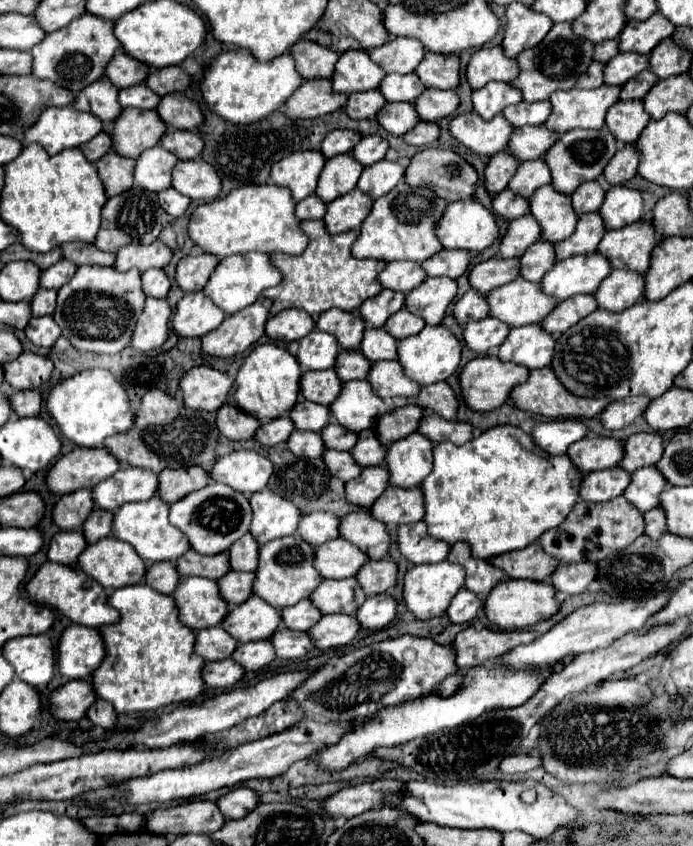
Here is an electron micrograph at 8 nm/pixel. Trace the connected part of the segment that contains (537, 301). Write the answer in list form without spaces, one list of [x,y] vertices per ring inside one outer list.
[[[516,278],[514,282],[492,290],[488,294],[488,304],[490,316],[510,326],[526,326],[542,322],[554,310],[558,298],[544,294],[540,284]]]

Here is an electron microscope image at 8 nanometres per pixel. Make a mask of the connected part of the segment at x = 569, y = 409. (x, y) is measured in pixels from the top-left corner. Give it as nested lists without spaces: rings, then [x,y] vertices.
[[[540,368],[540,370],[530,370],[530,378],[516,386],[512,390],[512,400],[518,408],[526,410],[526,412],[532,412],[532,414],[542,414],[542,416],[548,416],[548,418],[592,418],[596,414],[600,414],[608,400],[592,400],[592,398],[574,398],[574,394],[570,394],[562,382],[558,382],[558,378],[554,378],[554,370],[550,368]]]

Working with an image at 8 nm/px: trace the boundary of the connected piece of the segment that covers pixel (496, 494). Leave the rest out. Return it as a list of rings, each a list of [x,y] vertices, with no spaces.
[[[496,426],[496,428],[490,428],[486,432],[482,432],[478,438],[462,444],[462,446],[454,446],[452,442],[440,442],[434,446],[434,470],[432,474],[422,482],[422,492],[424,492],[424,506],[426,506],[426,516],[424,516],[424,522],[428,524],[428,534],[432,538],[438,538],[438,540],[444,540],[448,544],[456,544],[456,542],[468,542],[472,546],[472,554],[476,558],[494,558],[498,554],[504,554],[504,552],[510,552],[510,550],[520,550],[520,548],[526,548],[530,546],[532,542],[536,542],[540,538],[542,532],[550,530],[550,528],[556,528],[560,526],[564,520],[566,520],[566,514],[572,510],[572,506],[576,502],[580,502],[580,482],[582,482],[582,472],[572,464],[570,456],[568,454],[560,454],[560,456],[552,456],[552,454],[546,454],[546,452],[540,452],[540,450],[530,450],[530,448],[524,448],[512,434],[508,434],[508,428],[502,428],[502,426]]]

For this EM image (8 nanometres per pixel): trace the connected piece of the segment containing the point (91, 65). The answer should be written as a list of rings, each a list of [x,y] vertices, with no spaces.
[[[86,12],[84,16],[70,22],[66,28],[46,34],[46,38],[30,50],[34,56],[32,74],[36,78],[52,80],[58,86],[68,88],[72,92],[80,92],[82,88],[104,76],[108,62],[114,58],[116,50],[120,48],[122,44],[114,34],[114,22]]]

